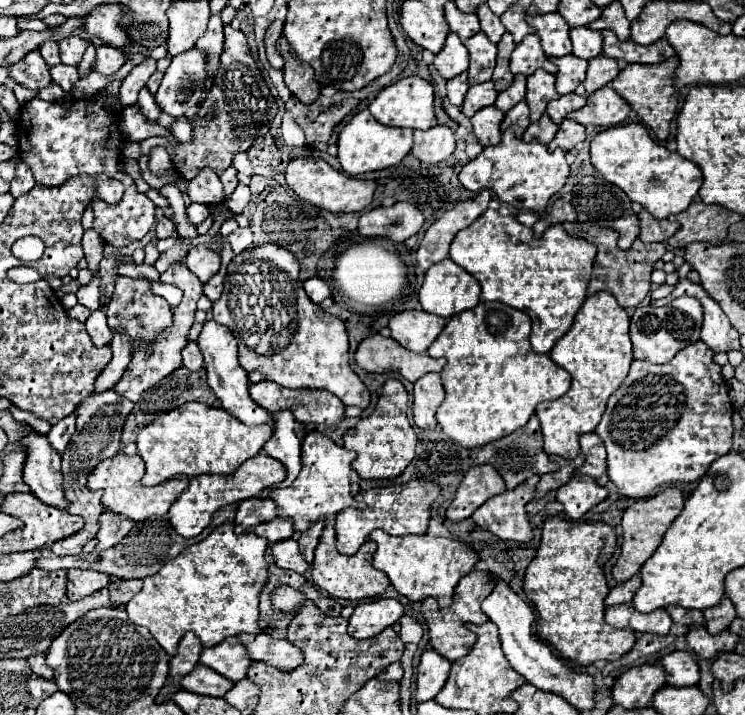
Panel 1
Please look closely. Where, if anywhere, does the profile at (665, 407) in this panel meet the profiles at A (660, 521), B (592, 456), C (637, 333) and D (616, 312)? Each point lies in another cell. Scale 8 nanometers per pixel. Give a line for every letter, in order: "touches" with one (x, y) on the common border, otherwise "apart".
A: touches (654, 492)
B: touches (605, 453)
C: touches (667, 361)
D: touches (612, 393)

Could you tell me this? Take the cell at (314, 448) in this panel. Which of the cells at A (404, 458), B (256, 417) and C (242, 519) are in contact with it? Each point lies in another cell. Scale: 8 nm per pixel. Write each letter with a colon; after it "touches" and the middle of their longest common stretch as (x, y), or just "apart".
A: touches (351, 450)
B: apart
C: touches (276, 505)

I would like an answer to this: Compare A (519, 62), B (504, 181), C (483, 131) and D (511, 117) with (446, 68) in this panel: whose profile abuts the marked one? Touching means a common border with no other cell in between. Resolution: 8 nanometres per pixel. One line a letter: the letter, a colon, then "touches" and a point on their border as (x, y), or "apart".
A: apart
B: apart
C: apart
D: apart

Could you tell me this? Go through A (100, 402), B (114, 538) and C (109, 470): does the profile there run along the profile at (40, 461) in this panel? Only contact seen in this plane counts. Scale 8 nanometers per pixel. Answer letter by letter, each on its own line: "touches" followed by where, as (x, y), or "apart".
A: touches (62, 484)
B: apart
C: apart

